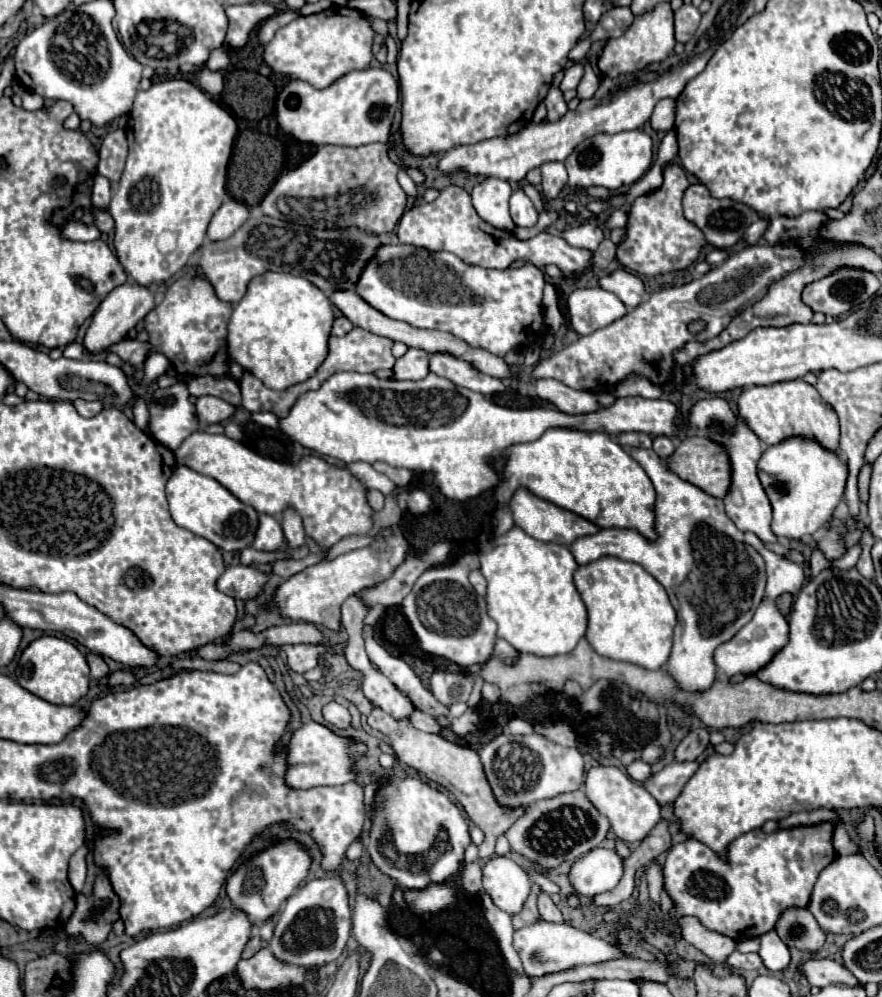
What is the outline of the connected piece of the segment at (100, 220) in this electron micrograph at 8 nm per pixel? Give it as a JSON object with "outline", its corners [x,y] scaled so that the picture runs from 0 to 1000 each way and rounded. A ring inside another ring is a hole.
{"outline":[[[108,211],[108,227],[115,233],[126,233],[128,231],[128,219],[126,219],[126,215],[117,213],[117,211]]]}

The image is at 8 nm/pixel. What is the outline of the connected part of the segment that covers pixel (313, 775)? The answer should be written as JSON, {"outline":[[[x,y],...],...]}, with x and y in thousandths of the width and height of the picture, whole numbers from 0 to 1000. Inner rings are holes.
{"outline":[[[346,724],[330,736],[325,746],[325,774],[323,786],[332,792],[350,792],[357,788],[382,788],[400,782],[398,766],[414,754],[412,746],[398,744],[371,732],[359,724]]]}

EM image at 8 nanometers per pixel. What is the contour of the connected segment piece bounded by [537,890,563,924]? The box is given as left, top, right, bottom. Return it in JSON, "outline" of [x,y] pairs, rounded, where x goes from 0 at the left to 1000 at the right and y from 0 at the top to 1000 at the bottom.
{"outline":[[[616,893],[609,899],[609,911],[611,911],[611,917],[613,917],[613,921],[618,925],[632,925],[632,927],[638,925],[638,919],[636,919],[634,911],[627,907],[625,899],[620,895],[616,895]]]}

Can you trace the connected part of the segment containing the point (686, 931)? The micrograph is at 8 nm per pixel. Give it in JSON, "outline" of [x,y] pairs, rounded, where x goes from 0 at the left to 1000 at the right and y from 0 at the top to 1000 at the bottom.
{"outline":[[[774,921],[772,933],[774,941],[804,959],[811,967],[822,967],[824,961],[836,953],[836,945],[831,941],[802,933],[790,921]]]}

